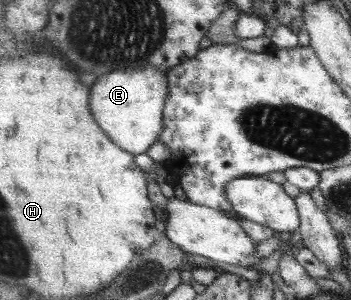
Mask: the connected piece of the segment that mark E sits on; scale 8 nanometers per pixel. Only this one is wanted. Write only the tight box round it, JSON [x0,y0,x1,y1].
[90,68,169,154]

